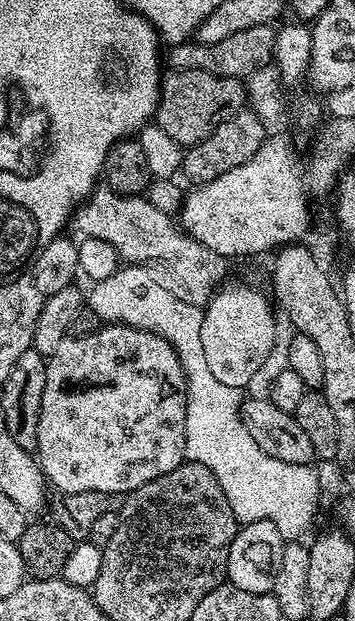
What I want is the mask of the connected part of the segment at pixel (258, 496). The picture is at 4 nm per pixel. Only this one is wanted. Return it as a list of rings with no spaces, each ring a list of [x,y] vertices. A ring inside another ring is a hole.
[[[121,265],[117,270],[111,273],[109,277],[104,277],[102,280],[94,282],[87,291],[87,307],[94,311],[95,314],[101,318],[100,322],[105,325],[112,325],[121,323],[125,327],[134,327],[135,329],[143,329],[147,333],[155,333],[159,337],[163,337],[170,345],[177,350],[177,356],[181,358],[181,368],[185,371],[185,383],[187,385],[187,421],[185,422],[185,458],[188,462],[198,463],[207,469],[211,469],[211,473],[219,481],[219,485],[223,489],[223,493],[229,499],[231,509],[235,513],[238,524],[244,525],[247,523],[254,523],[255,521],[271,521],[275,525],[275,529],[279,529],[281,538],[286,541],[297,541],[302,538],[301,534],[308,529],[313,523],[313,514],[317,511],[317,502],[321,499],[321,483],[317,480],[317,475],[309,465],[291,465],[283,461],[275,461],[275,457],[267,457],[267,453],[263,453],[263,449],[259,449],[259,445],[255,445],[255,440],[251,438],[251,433],[247,433],[247,429],[241,420],[241,400],[243,398],[242,392],[231,385],[223,385],[211,373],[210,366],[207,365],[207,360],[203,353],[203,344],[200,340],[202,336],[202,308],[191,305],[187,301],[179,301],[179,297],[175,297],[175,293],[171,293],[166,289],[165,284],[161,282],[158,276],[154,275],[148,267],[138,267],[136,265]]]

